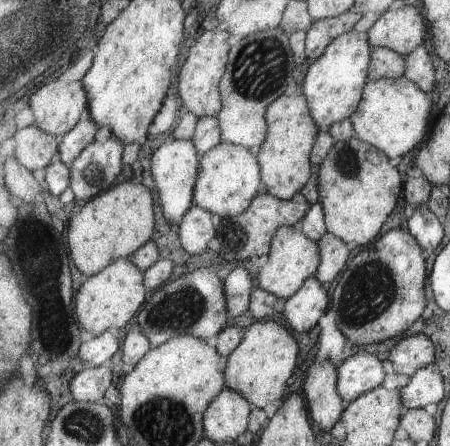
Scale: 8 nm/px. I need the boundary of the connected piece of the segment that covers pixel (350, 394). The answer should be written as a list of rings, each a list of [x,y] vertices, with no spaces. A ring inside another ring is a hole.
[[[354,354],[348,356],[338,368],[336,368],[336,390],[346,404],[360,398],[362,394],[368,394],[370,390],[376,390],[378,384],[384,378],[384,370],[380,366],[380,360],[370,354]]]

